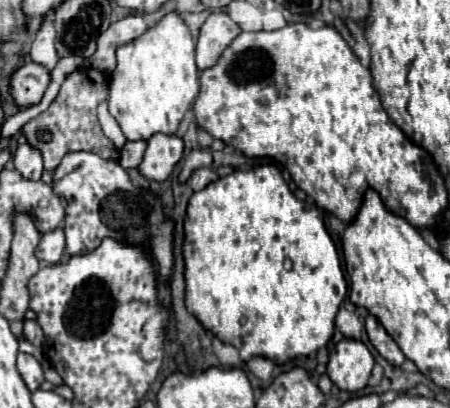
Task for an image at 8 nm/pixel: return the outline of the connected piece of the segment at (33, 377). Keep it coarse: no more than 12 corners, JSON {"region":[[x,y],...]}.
{"region":[[18,352],[16,366],[30,392],[44,382],[38,360]]}

